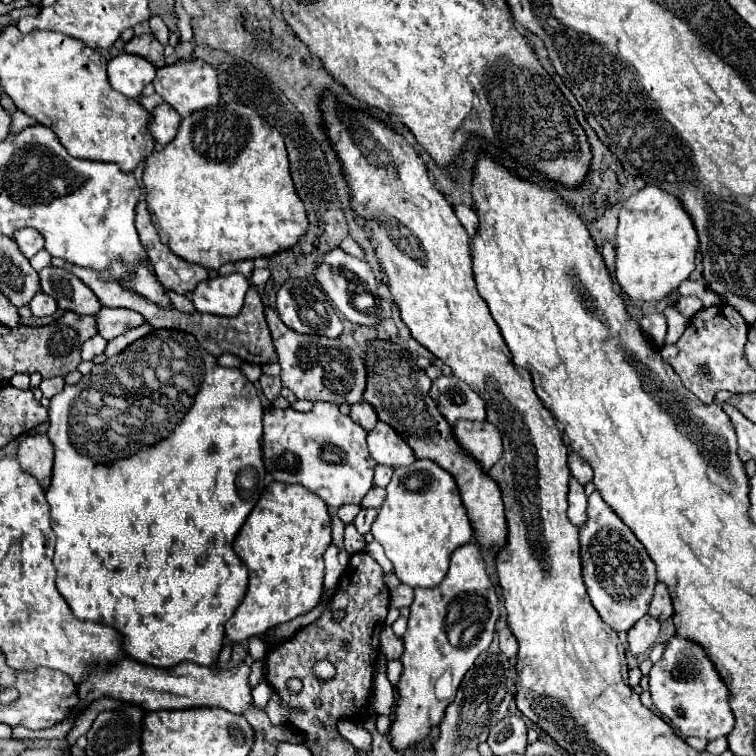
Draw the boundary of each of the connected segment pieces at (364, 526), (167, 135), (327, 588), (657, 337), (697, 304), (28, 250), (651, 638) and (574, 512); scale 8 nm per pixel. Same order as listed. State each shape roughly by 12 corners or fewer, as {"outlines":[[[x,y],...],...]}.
{"outlines":[[[361,508],[355,516],[355,528],[361,534],[371,530],[377,510]],[[165,102],[153,110],[155,148],[177,136],[179,112]],[[335,542],[323,554],[323,604],[327,604],[339,584],[343,568],[337,560]],[[661,312],[639,320],[643,334],[663,346],[667,324]],[[685,296],[679,300],[677,310],[691,318],[703,308],[697,296]],[[21,228],[13,238],[27,258],[43,248],[43,236],[33,228]],[[643,616],[627,632],[629,650],[641,656],[659,636],[659,622]],[[577,480],[569,482],[569,520],[587,524],[587,496]]]}

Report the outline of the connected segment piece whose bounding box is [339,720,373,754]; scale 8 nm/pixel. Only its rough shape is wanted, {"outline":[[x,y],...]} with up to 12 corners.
{"outline":[[341,720],[339,730],[355,748],[371,754],[373,736],[367,728]]}

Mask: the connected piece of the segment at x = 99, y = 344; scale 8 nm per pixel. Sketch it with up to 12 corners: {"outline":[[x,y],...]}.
{"outline":[[99,334],[83,342],[81,358],[93,360],[103,354],[107,342]]}

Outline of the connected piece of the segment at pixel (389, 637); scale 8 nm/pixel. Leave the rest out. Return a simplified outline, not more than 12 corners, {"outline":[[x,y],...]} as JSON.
{"outline":[[391,626],[381,630],[381,650],[387,660],[403,652],[403,640],[395,636]]}

